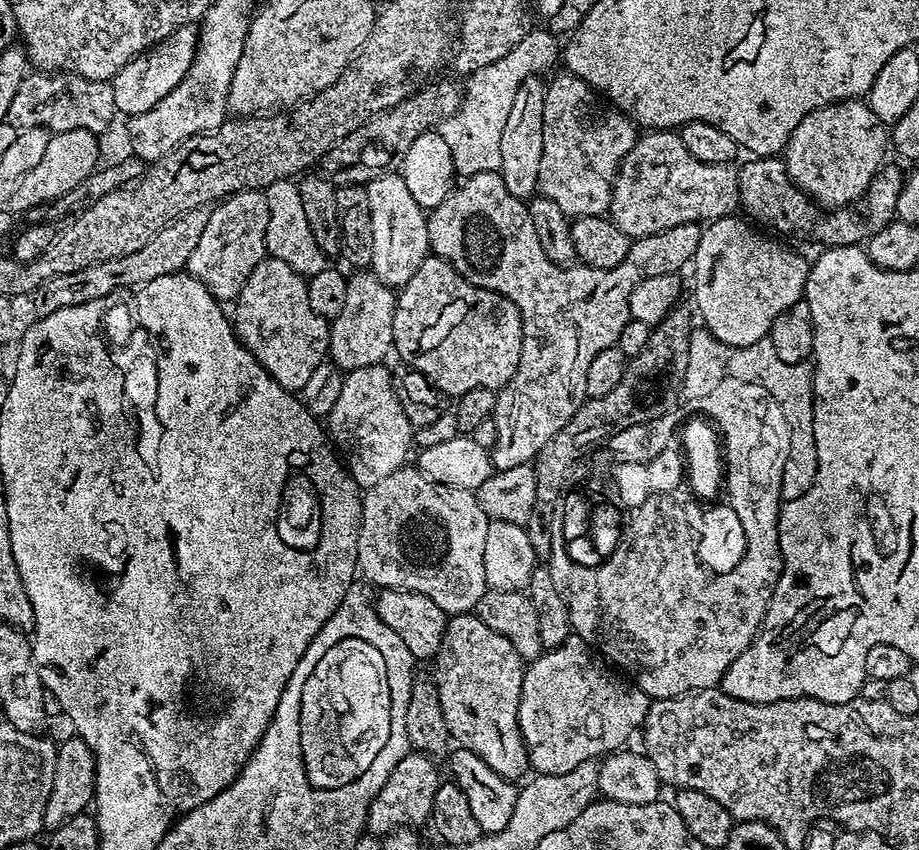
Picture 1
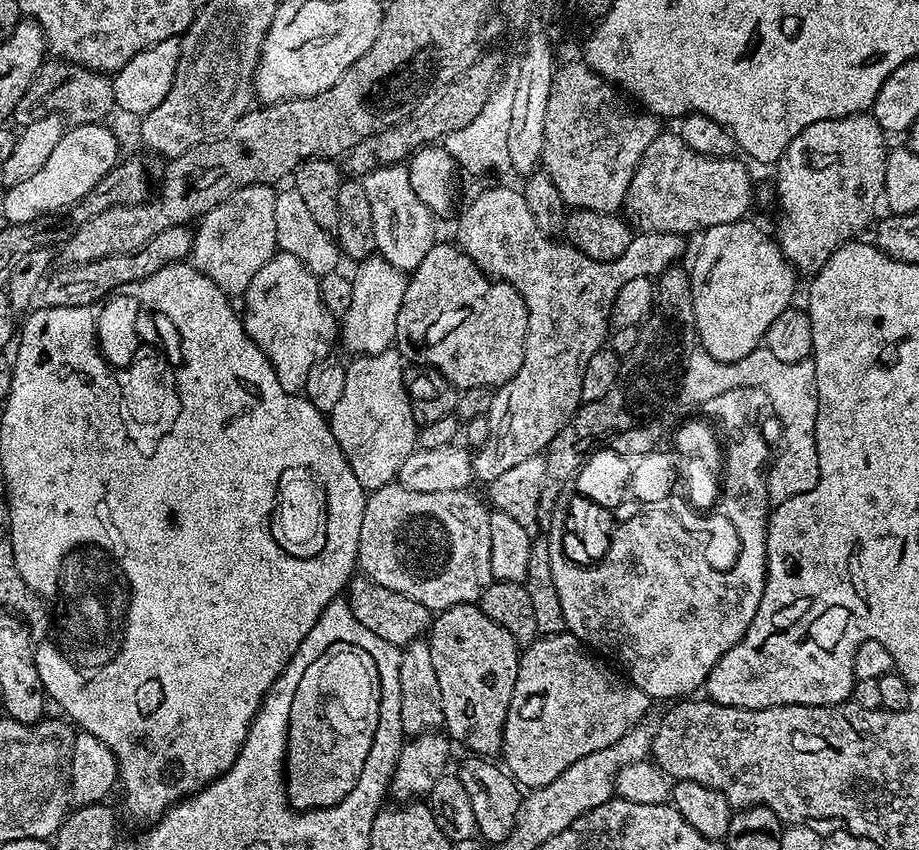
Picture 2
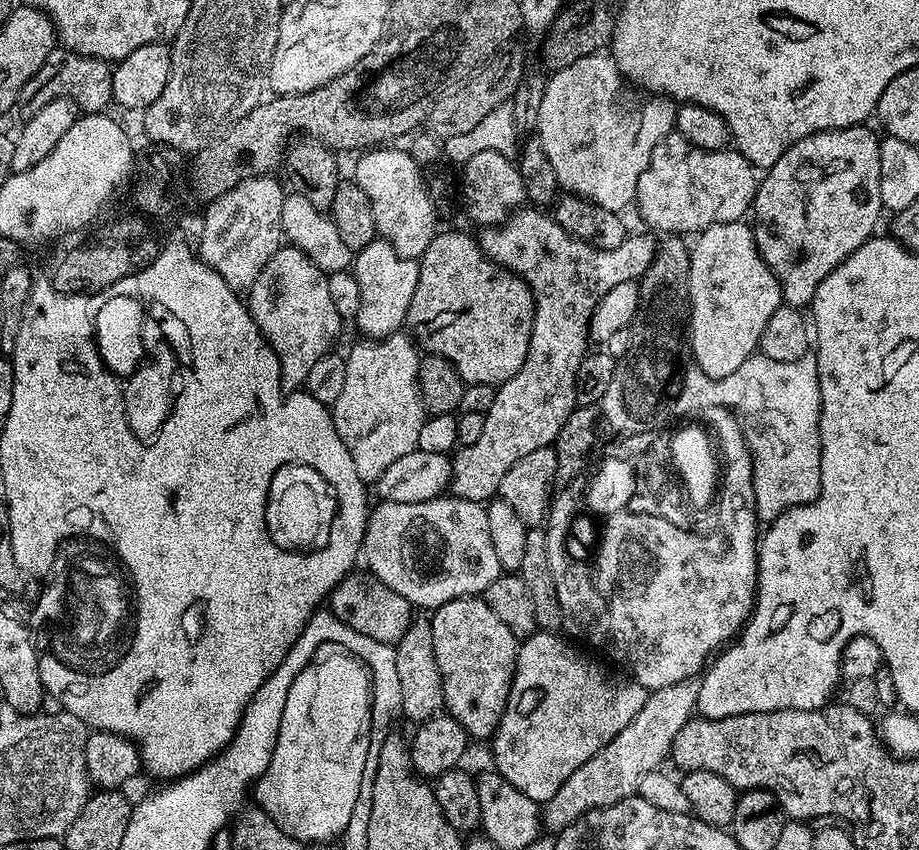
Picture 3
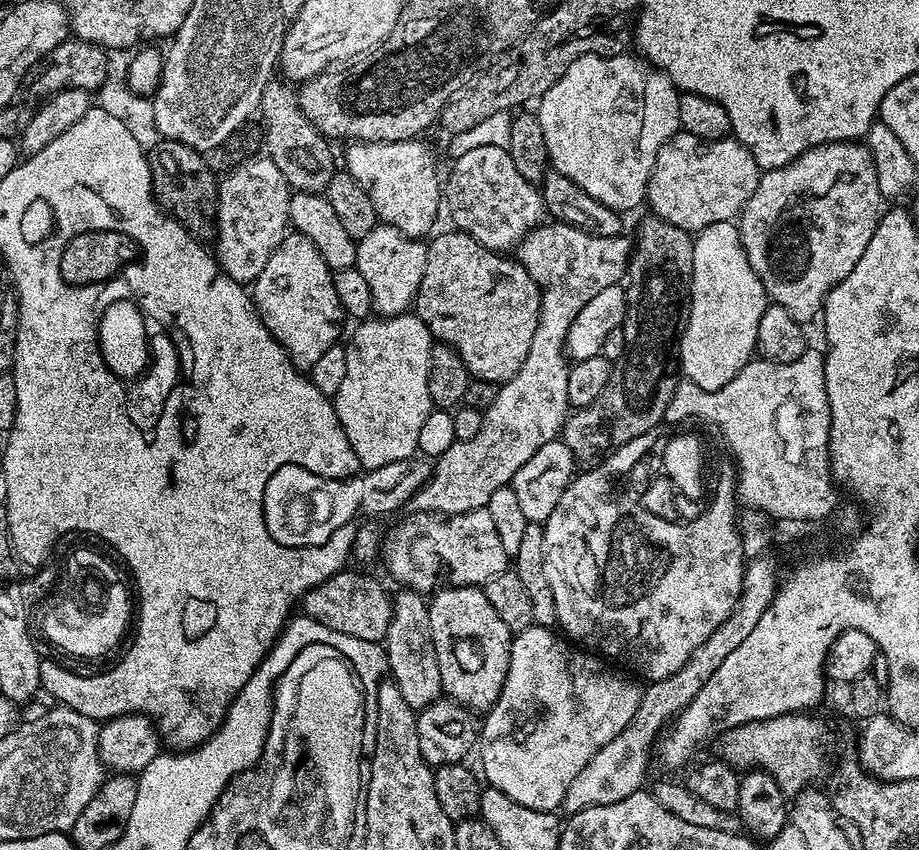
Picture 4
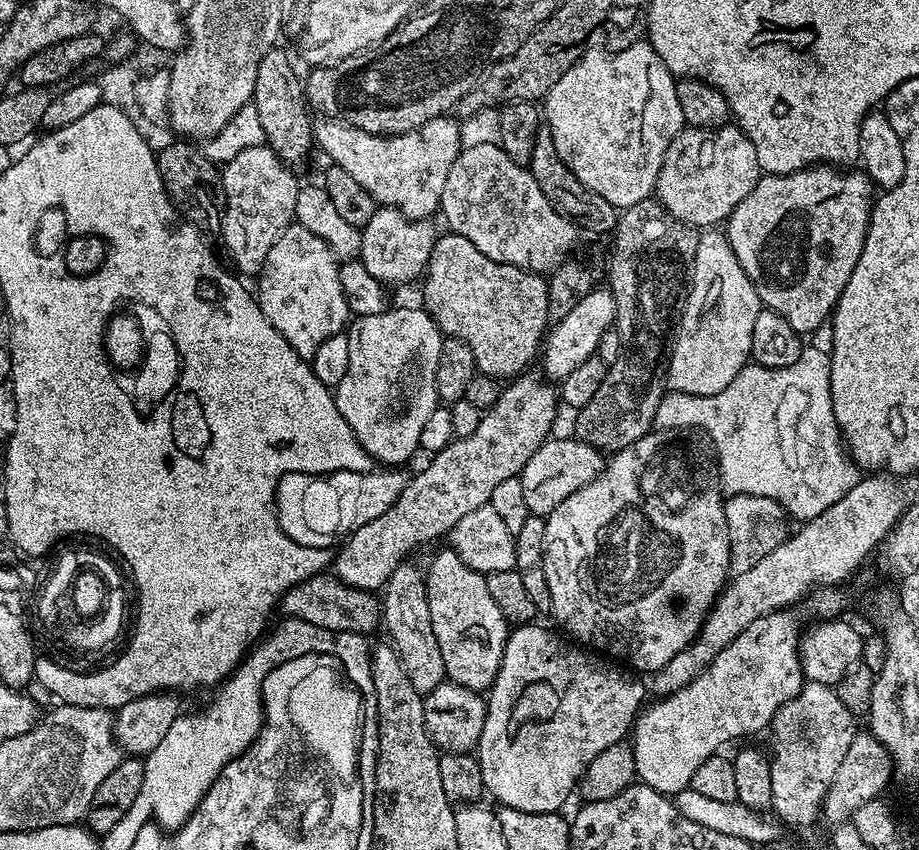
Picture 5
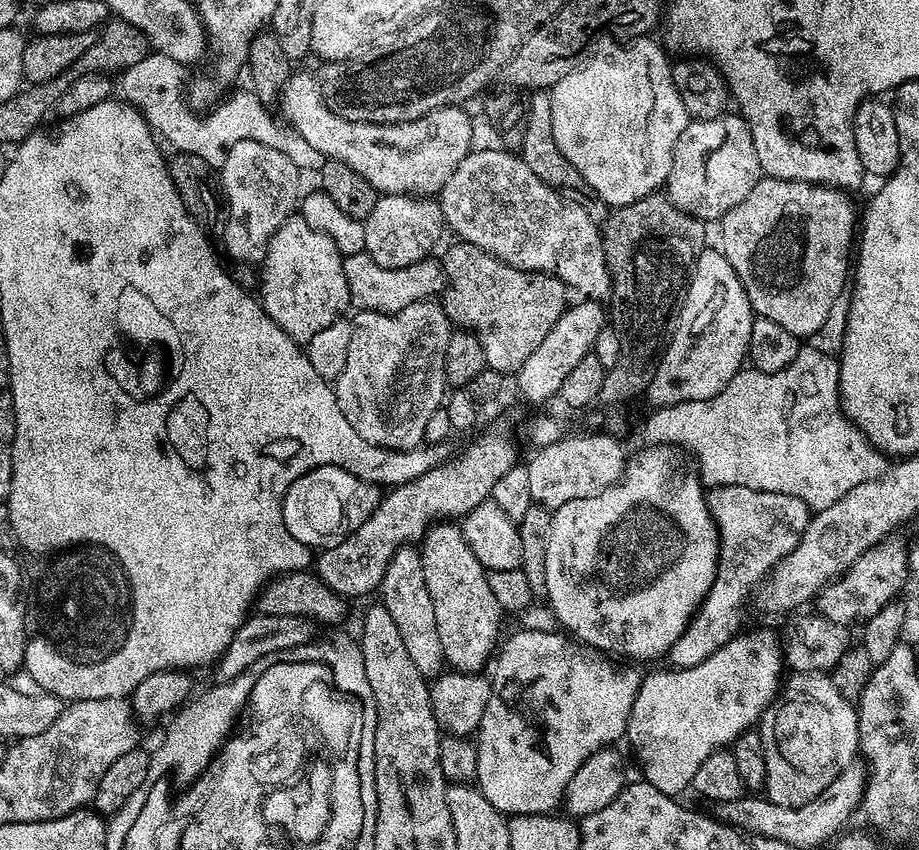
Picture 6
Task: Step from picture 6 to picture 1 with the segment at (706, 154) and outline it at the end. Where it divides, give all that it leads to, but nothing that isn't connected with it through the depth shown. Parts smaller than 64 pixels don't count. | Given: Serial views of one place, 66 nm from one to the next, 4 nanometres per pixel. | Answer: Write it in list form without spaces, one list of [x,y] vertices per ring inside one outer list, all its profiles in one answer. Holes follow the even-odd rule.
[[[648,130],[637,139],[636,144],[620,163],[616,172],[616,180],[612,183],[612,207],[610,219],[627,236],[639,238],[658,234],[670,226],[690,224],[696,221],[711,222],[723,216],[733,215],[740,208],[740,187],[738,172],[735,167],[726,164],[707,164],[698,162],[686,146],[682,146],[682,138],[672,130]]]

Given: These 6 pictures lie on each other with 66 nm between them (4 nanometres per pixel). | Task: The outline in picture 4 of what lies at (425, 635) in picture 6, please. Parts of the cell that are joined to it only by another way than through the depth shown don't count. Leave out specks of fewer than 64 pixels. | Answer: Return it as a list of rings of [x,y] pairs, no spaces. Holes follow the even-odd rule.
[[[400,590],[392,596],[392,622],[385,634],[382,647],[386,668],[393,683],[402,690],[402,698],[411,708],[421,709],[441,699],[444,687],[438,674],[438,654],[434,654],[434,634],[430,634],[429,601],[421,593]]]

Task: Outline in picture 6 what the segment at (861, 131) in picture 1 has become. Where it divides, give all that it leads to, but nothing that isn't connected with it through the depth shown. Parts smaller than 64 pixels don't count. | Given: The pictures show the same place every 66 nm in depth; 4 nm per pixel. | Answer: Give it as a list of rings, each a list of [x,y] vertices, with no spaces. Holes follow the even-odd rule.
[[[764,176],[734,210],[720,219],[719,251],[723,252],[726,262],[734,266],[734,274],[742,282],[756,316],[778,322],[778,326],[790,330],[790,334],[798,338],[814,335],[831,318],[832,307],[843,294],[844,283],[850,280],[850,261],[858,232],[858,208],[856,212],[848,196],[851,195],[847,191],[827,188],[825,184]]]

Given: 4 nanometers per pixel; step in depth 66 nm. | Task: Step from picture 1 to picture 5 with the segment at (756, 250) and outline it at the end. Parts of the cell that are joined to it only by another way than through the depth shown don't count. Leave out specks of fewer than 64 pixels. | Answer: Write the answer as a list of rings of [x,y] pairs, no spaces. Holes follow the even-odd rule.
[[[720,230],[705,231],[698,242],[696,262],[690,273],[688,305],[672,341],[667,387],[695,396],[713,396],[726,390],[749,363],[754,322],[761,310],[758,294],[750,278],[746,278],[746,270],[742,270],[727,235]]]

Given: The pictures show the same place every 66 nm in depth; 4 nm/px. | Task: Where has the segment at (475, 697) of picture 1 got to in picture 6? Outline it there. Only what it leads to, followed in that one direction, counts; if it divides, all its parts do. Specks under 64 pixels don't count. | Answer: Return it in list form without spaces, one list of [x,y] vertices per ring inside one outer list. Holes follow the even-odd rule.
[[[459,523],[433,524],[419,549],[426,590],[430,590],[434,602],[434,622],[438,626],[438,638],[442,638],[444,659],[457,672],[480,672],[483,664],[493,659],[501,639],[502,613],[490,590],[488,572],[474,558],[474,550],[470,550]]]

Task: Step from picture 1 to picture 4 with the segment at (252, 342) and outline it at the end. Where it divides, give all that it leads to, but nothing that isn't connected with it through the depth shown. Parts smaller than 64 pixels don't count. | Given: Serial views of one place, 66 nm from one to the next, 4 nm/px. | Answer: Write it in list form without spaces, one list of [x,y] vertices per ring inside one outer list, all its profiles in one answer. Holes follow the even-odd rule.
[[[289,231],[282,238],[282,242],[270,254],[270,262],[266,262],[266,270],[258,274],[258,278],[251,285],[250,295],[252,303],[256,306],[256,313],[260,320],[270,330],[270,334],[286,350],[286,354],[291,358],[292,365],[301,370],[311,370],[314,362],[326,354],[326,350],[337,347],[340,331],[344,328],[346,313],[344,307],[338,302],[338,293],[334,290],[332,281],[333,269],[328,267],[326,258],[318,254],[318,246],[310,242],[300,232]]]

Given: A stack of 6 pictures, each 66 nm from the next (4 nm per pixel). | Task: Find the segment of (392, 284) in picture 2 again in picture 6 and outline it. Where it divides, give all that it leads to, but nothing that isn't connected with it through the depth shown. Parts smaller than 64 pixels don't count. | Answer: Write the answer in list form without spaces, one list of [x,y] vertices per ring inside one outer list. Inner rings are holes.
[[[380,194],[374,210],[364,220],[366,246],[364,251],[378,266],[401,268],[427,260],[433,255],[432,247],[446,232],[440,201],[436,198],[417,198],[411,194]]]

